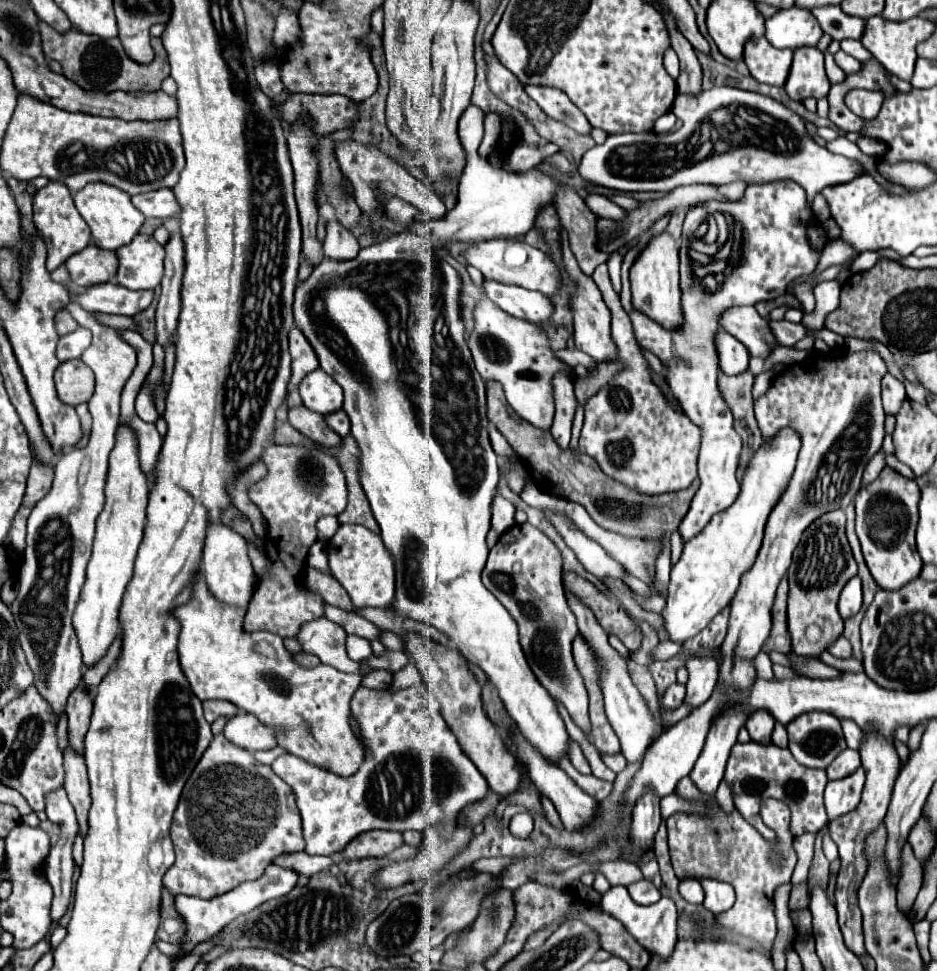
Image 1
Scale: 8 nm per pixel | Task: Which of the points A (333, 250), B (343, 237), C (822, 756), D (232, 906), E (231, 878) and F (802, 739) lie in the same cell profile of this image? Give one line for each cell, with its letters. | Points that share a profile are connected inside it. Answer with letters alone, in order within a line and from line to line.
A B
C F
D
E

